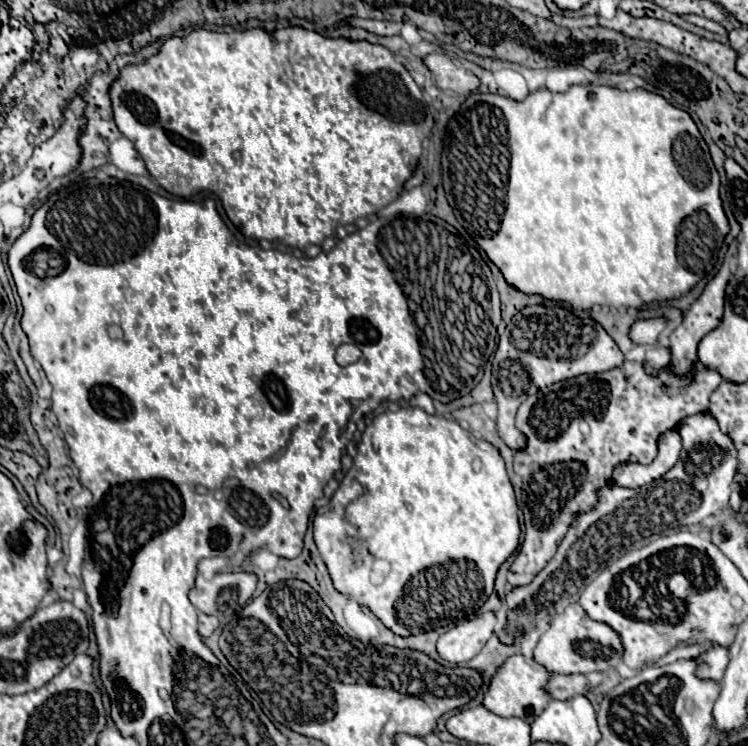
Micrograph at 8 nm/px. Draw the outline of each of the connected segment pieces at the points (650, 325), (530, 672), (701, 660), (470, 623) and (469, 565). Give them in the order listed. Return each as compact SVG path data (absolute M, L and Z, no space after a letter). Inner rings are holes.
M659 316L659 318L647 318L647 320L637 320L631 326L631 340L635 344L657 344L659 342L659 334L663 332L663 328L667 328L667 318Z
M523 654L509 656L491 678L487 692L483 696L483 706L499 716L517 716L523 718L527 724L531 724L549 702L549 696L545 696L545 684L549 680L549 672L541 668L533 658L525 658Z
M713 644L711 648L701 652L693 660L697 662L697 672L695 672L697 678L709 678L709 680L721 682L725 668L729 664L729 652L727 652L727 648Z
M485 612L473 618L459 620L451 630L447 630L439 638L437 642L439 656L453 664L471 660L495 634L495 624L497 624L495 612Z
M399 408L395 412L385 410L381 414L377 414L371 424L367 424L361 442L357 446L357 456L353 458L353 466L347 470L345 478L341 480L339 488L335 490L331 502L327 504L327 510L321 510L315 520L313 520L313 530L315 530L315 544L329 568L329 574L333 578L333 584L339 592L353 596L359 604L365 604L389 630L393 630L399 636L411 636L411 634L421 634L421 632L429 632L429 630L437 630L437 628L445 628L449 626L451 620L457 618L459 612L469 612L473 614L475 610L479 610L483 606L483 602L489 598L489 594L493 592L493 580L496 578L499 566L515 552L517 544L519 544L519 516L517 516L517 502L515 502L515 492L513 486L509 482L507 470L505 470L505 462L499 454L499 450L485 442L485 440L477 440L473 438L467 430L463 430L455 420L447 420L443 416L433 416L427 414L421 408ZM347 536L361 536L363 540L367 540L369 552L365 552L363 556L355 556L351 552L351 546L347 546ZM453 556L469 556L469 560L453 560Z

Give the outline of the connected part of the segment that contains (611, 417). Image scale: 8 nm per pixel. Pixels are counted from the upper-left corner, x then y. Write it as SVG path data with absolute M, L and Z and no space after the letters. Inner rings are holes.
M625 360L623 366L613 370L569 378L529 396L517 412L517 428L527 436L527 448L519 452L515 460L515 472L523 478L523 518L527 530L521 550L507 572L507 582L511 586L529 584L555 556L555 550L561 544L573 516L589 510L597 502L597 490L609 484L615 464L649 464L657 456L657 438L675 428L685 416L705 412L709 408L711 392L721 382L721 374L705 368L703 364L697 364L695 372L687 376L677 376L671 368L661 368L659 374L647 374L643 362ZM533 506L549 506L549 514L541 520L541 514L533 512Z

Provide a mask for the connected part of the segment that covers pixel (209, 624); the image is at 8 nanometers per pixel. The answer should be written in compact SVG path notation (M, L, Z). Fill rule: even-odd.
M199 612L199 634L201 634L203 638L211 636L211 632L213 632L217 626L219 626L219 620L217 620L215 616L207 616L207 614Z

